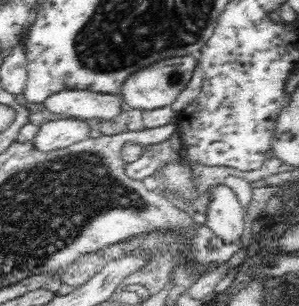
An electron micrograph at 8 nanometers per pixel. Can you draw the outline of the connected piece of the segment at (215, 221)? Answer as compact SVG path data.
M224 182L210 184L204 191L208 196L204 227L226 241L240 239L246 225L246 209L238 193Z

